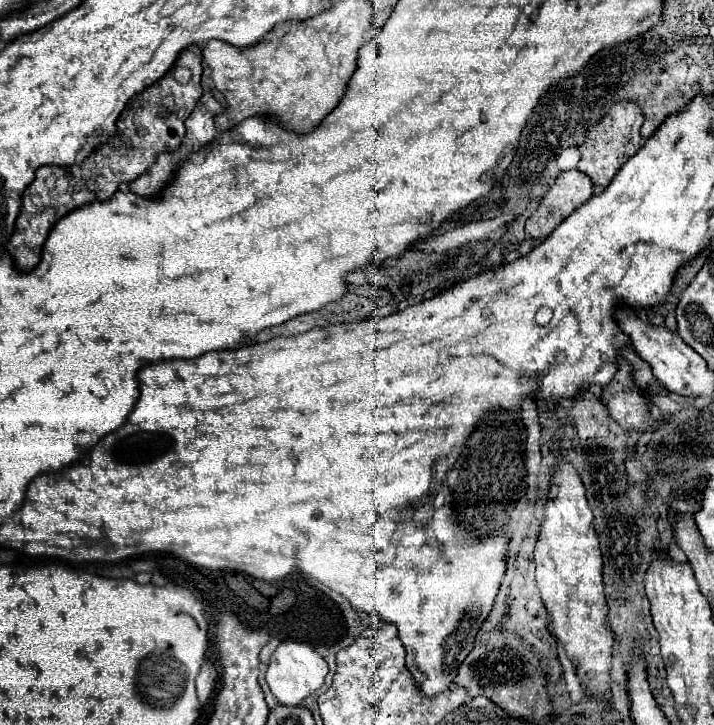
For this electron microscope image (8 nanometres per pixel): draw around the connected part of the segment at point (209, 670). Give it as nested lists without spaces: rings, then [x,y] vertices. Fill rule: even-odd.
[[[205,662],[197,676],[197,698],[201,704],[205,704],[209,700],[213,688],[215,688],[215,676],[217,676],[217,670],[213,668],[213,664]]]

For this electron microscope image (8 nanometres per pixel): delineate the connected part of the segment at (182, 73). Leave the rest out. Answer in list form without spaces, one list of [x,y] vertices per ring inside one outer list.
[[[197,46],[183,50],[173,68],[159,82],[137,94],[127,104],[117,120],[117,134],[101,144],[87,158],[87,164],[71,168],[45,166],[35,172],[35,180],[23,192],[23,208],[7,244],[7,254],[13,258],[19,272],[29,272],[39,264],[47,234],[59,218],[93,200],[109,200],[119,190],[119,184],[131,182],[145,172],[159,152],[177,150],[185,136],[183,122],[201,98],[201,72],[201,50]]]

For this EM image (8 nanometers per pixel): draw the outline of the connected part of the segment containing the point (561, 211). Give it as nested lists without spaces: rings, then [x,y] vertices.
[[[579,170],[561,172],[551,190],[539,202],[539,208],[527,220],[525,234],[533,240],[547,238],[555,226],[569,216],[577,206],[585,204],[593,196],[593,182]]]

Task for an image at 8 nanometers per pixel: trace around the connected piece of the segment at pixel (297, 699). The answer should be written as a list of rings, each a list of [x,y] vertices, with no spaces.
[[[281,642],[279,648],[273,652],[269,668],[267,668],[267,684],[273,692],[273,696],[283,704],[283,706],[299,706],[309,694],[317,692],[327,676],[327,662],[315,652],[311,644],[305,642]]]

